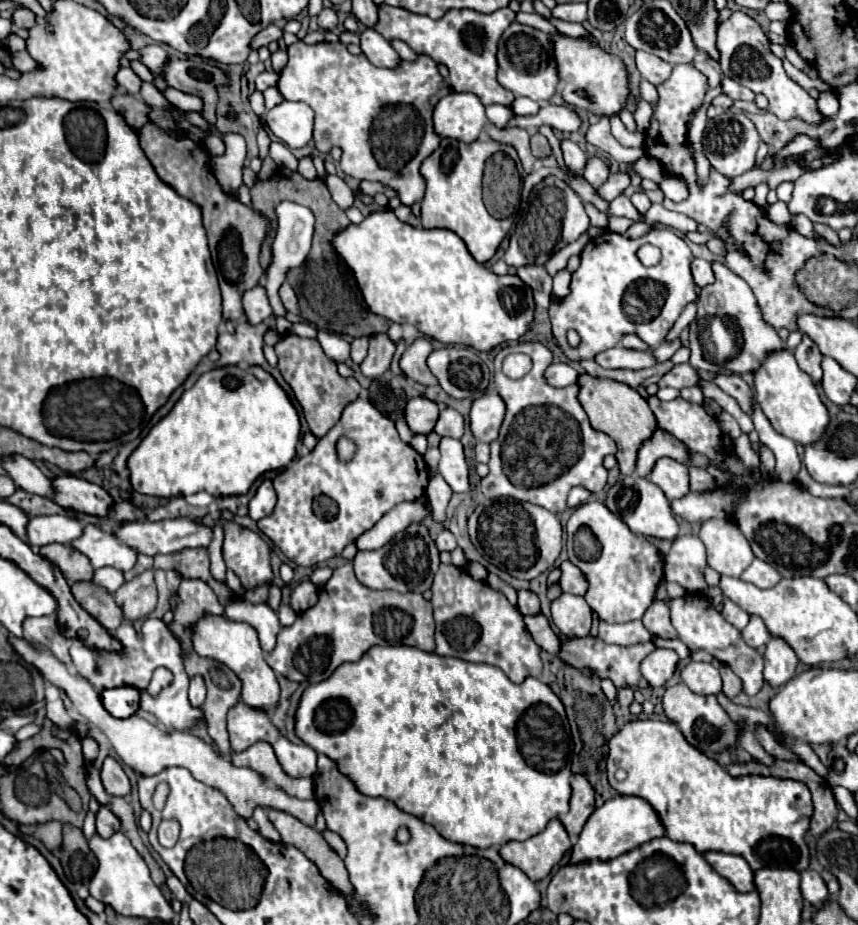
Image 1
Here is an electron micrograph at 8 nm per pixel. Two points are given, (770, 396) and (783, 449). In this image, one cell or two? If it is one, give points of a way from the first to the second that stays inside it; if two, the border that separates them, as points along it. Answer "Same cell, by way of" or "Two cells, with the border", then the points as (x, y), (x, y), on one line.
Two cells, with the border (752, 396), (756, 397), (759, 401), (761, 410), (765, 413), (771, 426), (779, 434), (797, 443)

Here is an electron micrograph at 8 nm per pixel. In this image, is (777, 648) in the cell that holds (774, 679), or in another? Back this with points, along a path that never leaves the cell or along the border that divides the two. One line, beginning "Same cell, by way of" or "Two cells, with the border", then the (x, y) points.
Same cell, by way of (780, 675)

